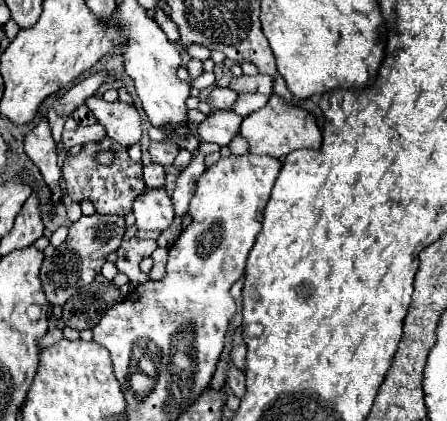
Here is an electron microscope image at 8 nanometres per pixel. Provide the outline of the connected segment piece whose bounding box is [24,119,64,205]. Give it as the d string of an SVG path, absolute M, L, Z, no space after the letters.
M42 119L30 135L24 139L24 151L32 159L32 163L40 169L46 185L52 191L52 203L60 203L62 189L60 189L60 167L56 159L56 143L50 135L48 119Z

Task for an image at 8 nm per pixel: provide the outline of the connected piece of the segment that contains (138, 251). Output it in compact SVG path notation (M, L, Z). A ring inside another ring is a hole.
M132 237L132 239L124 239L120 249L116 251L118 253L118 261L116 261L116 267L118 271L122 271L124 275L130 277L130 283L136 287L136 285L142 285L148 281L148 275L140 271L140 261L144 257L150 257L154 251L156 251L158 243L154 239L140 239L140 237Z

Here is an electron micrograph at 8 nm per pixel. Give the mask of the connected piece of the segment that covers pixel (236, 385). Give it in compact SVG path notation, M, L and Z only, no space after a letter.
M232 363L228 367L228 379L226 379L226 383L234 391L234 395L238 395L238 397L244 395L244 373L236 365L232 365Z

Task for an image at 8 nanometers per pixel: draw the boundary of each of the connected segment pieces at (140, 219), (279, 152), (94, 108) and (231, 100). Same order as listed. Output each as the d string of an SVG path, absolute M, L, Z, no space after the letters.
M148 189L134 201L136 227L140 231L164 231L172 225L174 209L164 189Z
M272 95L262 109L244 117L240 135L248 141L250 153L270 155L274 159L284 159L288 153L292 153L296 149L318 149L322 143L322 133L316 125L314 115L310 115L304 109L286 105L278 95Z
M90 95L86 99L86 105L96 115L98 123L106 129L108 137L122 143L124 147L140 141L142 119L134 105L122 103L120 100L108 103L100 95Z
M214 87L212 93L210 93L210 105L214 109L220 109L220 111L232 111L236 99L238 99L238 93L232 91L232 89Z

